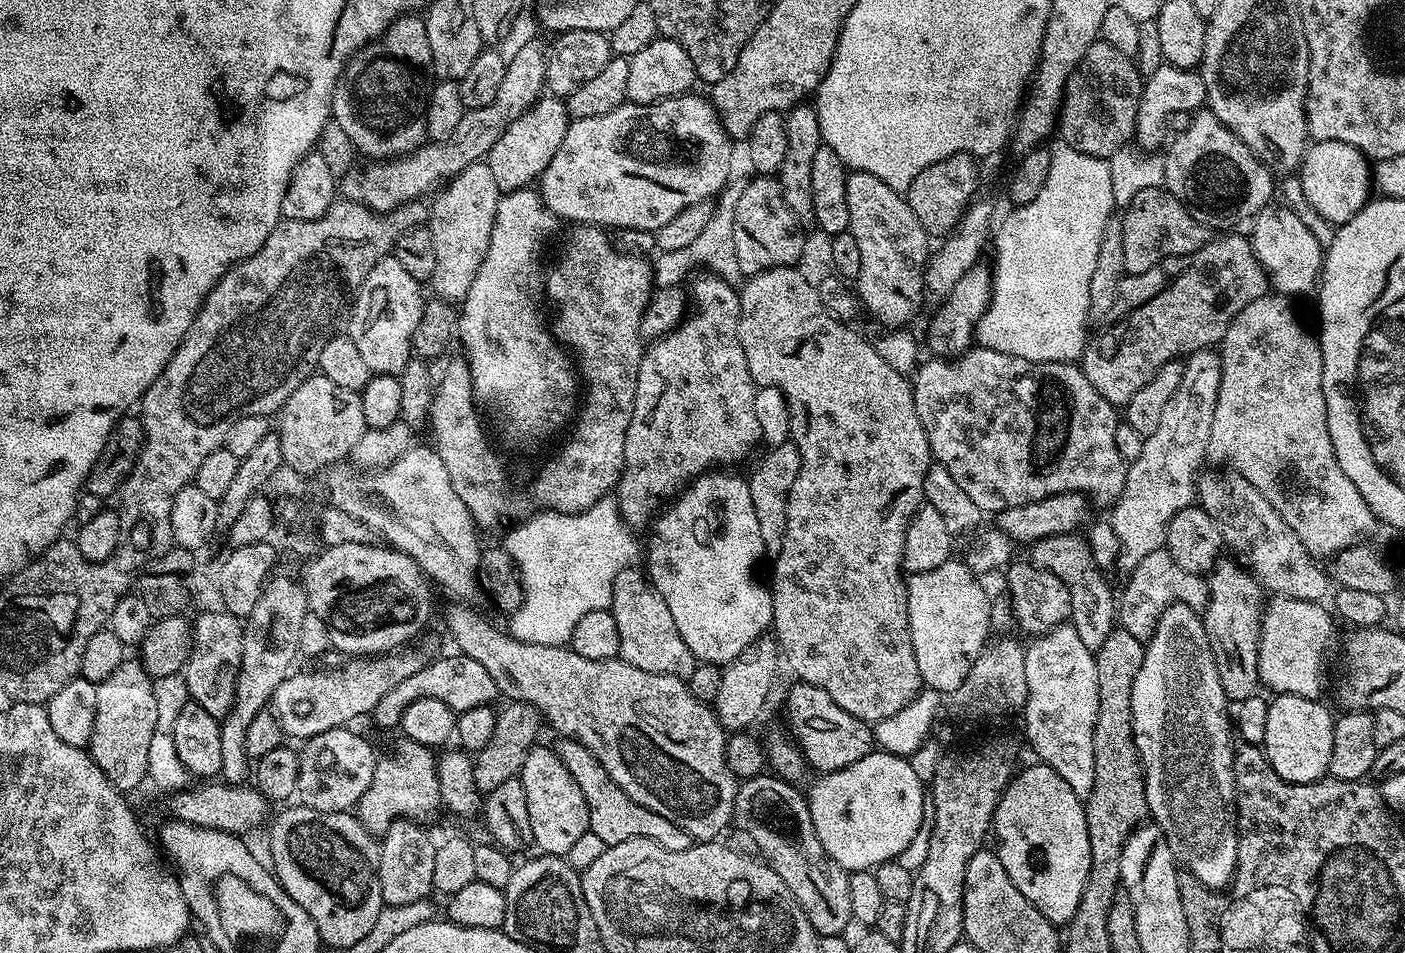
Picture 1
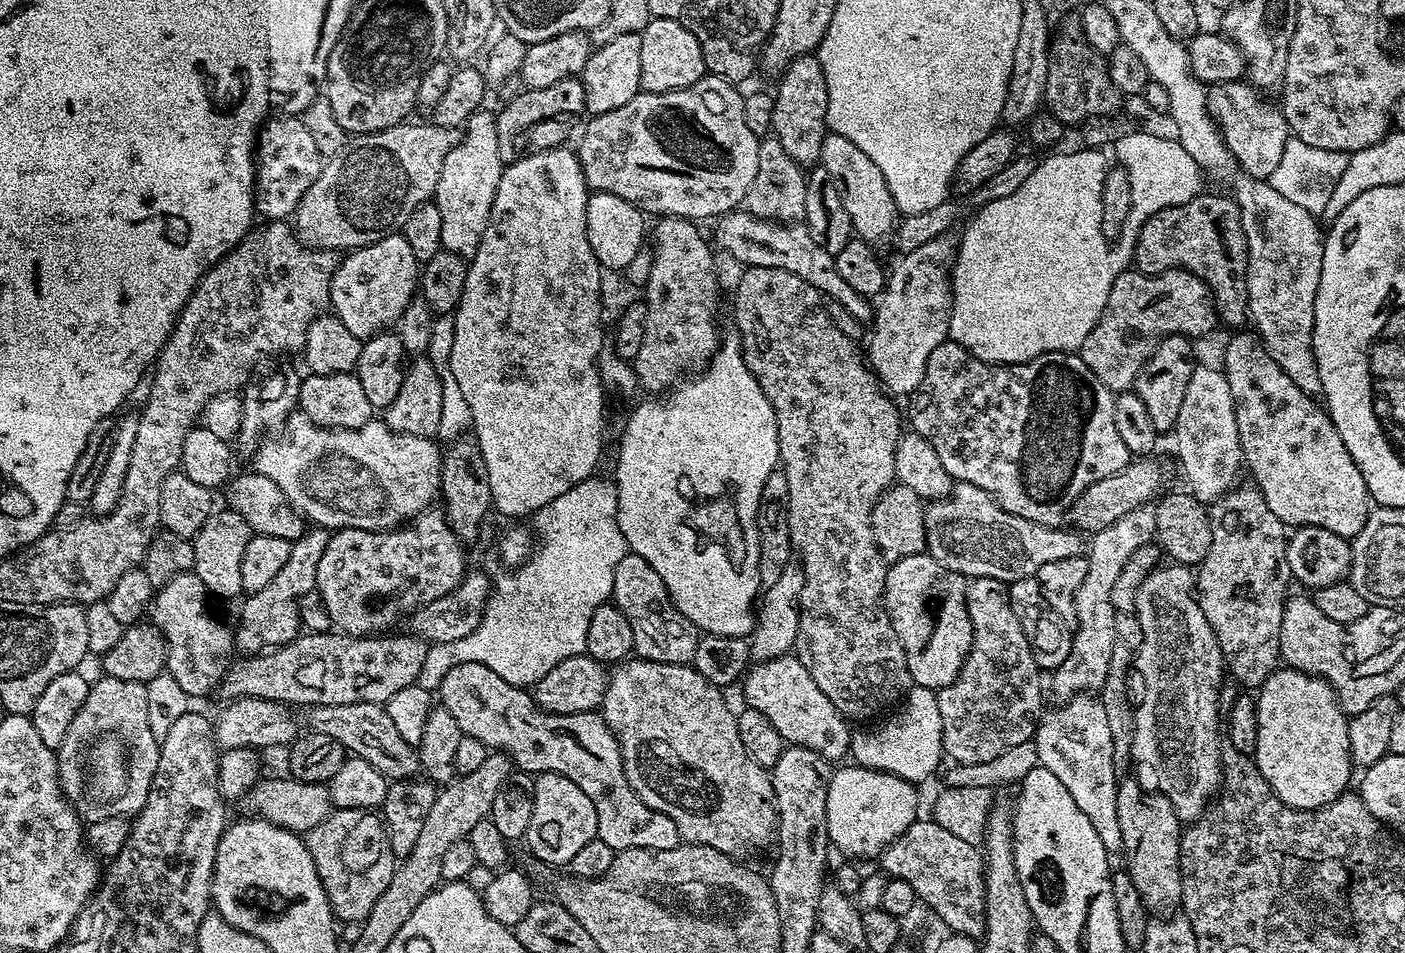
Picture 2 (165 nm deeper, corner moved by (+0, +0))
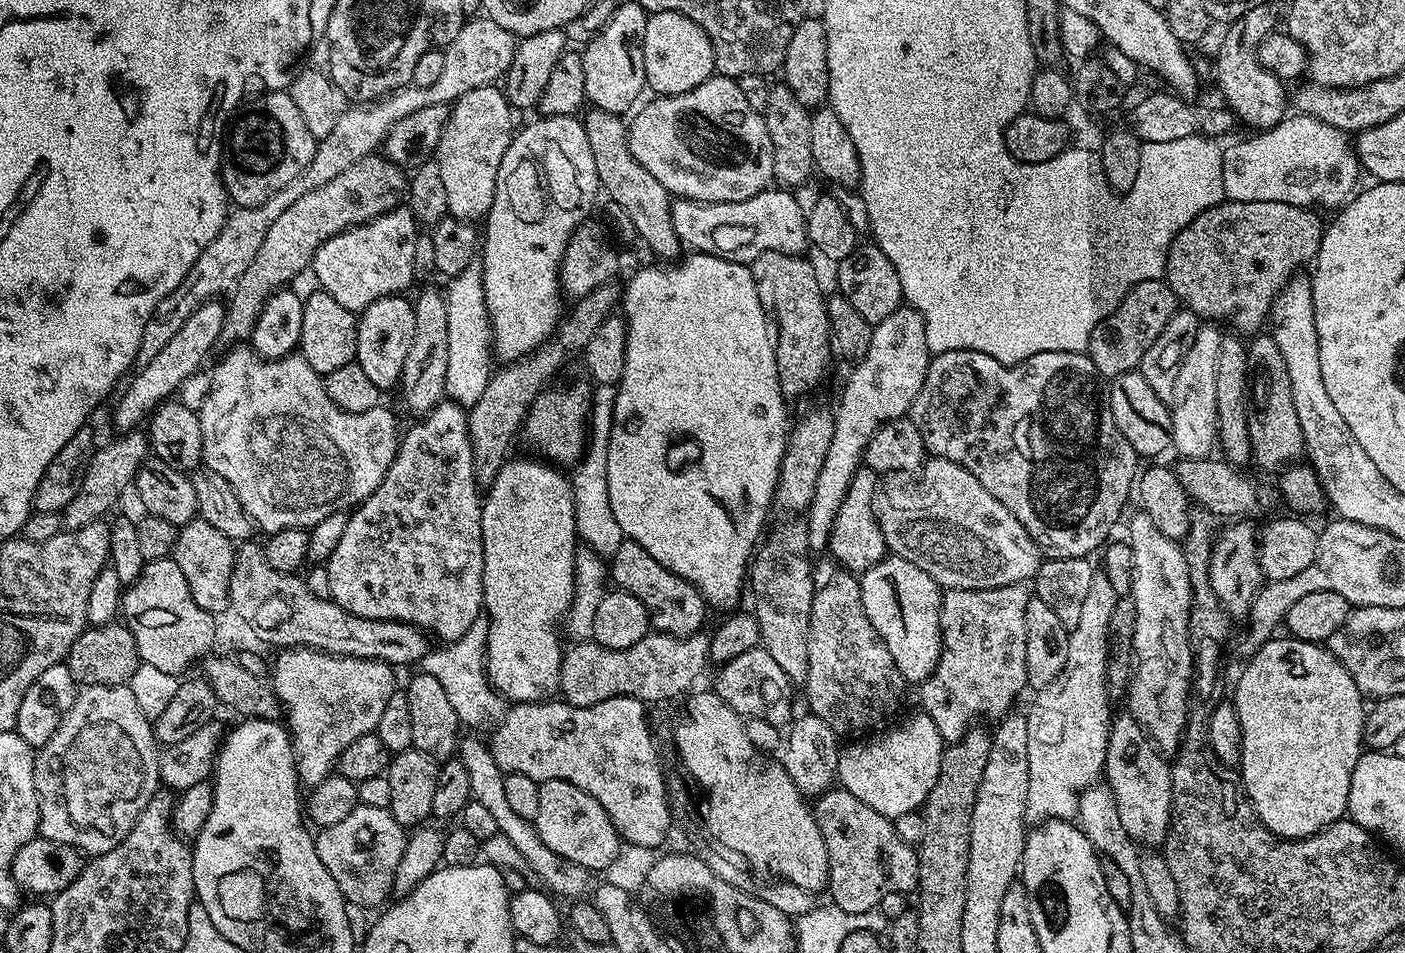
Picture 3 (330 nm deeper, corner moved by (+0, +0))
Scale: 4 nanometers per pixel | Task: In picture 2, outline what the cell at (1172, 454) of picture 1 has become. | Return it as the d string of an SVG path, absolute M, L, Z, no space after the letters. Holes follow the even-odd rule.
M1145 506L1132 510L1126 518L1118 518L1114 526L1095 533L1086 548L1086 578L1082 586L1078 586L1078 594L1074 598L1076 619L1070 646L1070 658L1062 662L1051 673L1052 692L1057 701L1067 702L1077 694L1096 694L1106 682L1106 670L1110 670L1110 654L1114 654L1114 624L1118 615L1117 601L1112 598L1114 582L1118 582L1118 574L1138 546L1153 543L1156 535L1155 507Z

